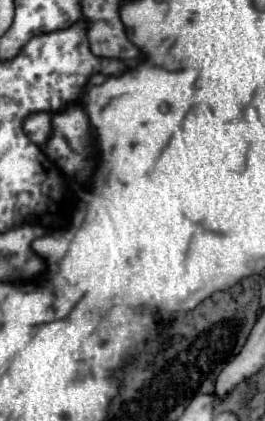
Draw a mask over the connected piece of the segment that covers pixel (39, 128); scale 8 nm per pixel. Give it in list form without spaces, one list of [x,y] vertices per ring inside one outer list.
[[[34,113],[24,121],[24,131],[26,135],[38,145],[42,147],[50,133],[52,133],[52,115],[50,113]]]

